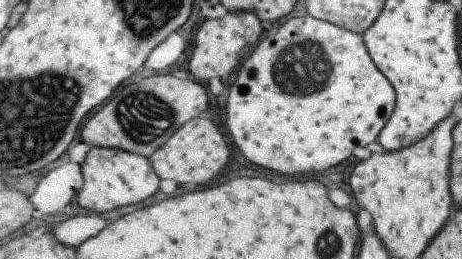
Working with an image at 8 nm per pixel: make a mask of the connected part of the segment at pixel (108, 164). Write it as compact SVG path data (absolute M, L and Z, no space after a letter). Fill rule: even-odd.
M94 147L82 165L85 185L79 192L77 203L90 212L107 213L123 205L137 205L147 201L159 191L158 173L149 158L133 152Z

